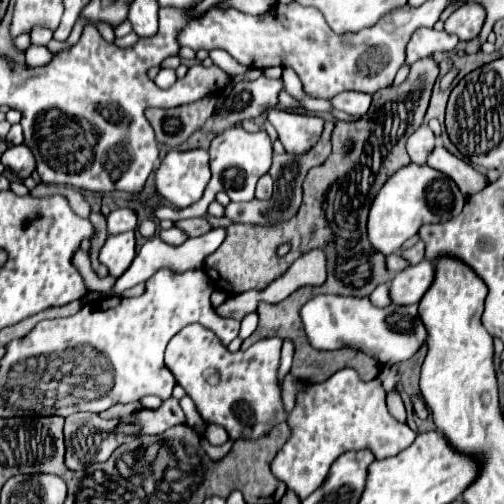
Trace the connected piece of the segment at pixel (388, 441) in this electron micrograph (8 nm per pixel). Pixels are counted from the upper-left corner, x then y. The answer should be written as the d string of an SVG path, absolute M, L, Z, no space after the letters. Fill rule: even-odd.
M338 370L328 380L320 382L320 384L312 384L304 392L300 392L298 404L290 412L288 424L292 426L292 436L284 444L284 448L278 452L278 456L274 458L274 462L272 462L272 474L278 480L282 480L286 484L286 488L292 490L300 500L304 500L316 488L322 486L324 478L328 476L330 466L344 452L350 452L350 450L372 450L374 456L382 460L382 458L400 454L416 438L414 430L410 430L406 424L398 422L388 412L388 408L386 408L386 392L384 392L382 382L378 378L370 380L370 382L364 382L364 380L358 378L356 370Z

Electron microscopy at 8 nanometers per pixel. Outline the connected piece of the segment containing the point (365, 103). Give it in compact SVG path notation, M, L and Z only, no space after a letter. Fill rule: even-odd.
M342 92L340 96L332 98L334 108L354 114L354 116L364 116L364 112L368 112L370 108L370 96L368 94L360 94L360 92Z

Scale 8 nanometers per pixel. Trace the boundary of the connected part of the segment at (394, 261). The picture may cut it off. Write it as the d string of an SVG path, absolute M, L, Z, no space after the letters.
M394 252L394 254L390 254L390 256L386 258L386 264L388 264L388 270L390 270L392 274L398 274L400 270L408 268L408 262L402 258L402 252Z

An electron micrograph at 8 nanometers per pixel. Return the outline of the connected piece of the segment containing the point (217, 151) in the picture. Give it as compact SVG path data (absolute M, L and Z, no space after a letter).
M240 126L230 128L228 132L218 134L210 144L210 168L212 168L212 180L208 184L206 196L202 198L202 208L214 200L216 192L226 192L232 202L250 202L254 198L256 182L268 174L272 166L272 142L266 130L260 130L256 134L250 134L242 130Z

